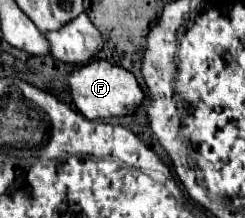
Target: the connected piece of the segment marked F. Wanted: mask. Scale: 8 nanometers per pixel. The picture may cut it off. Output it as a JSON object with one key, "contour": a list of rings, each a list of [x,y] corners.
{"contour":[[[92,61],[88,65],[76,67],[68,75],[68,85],[74,97],[74,105],[86,119],[108,119],[108,117],[122,117],[134,115],[136,109],[144,101],[144,91],[140,89],[136,77],[108,61]]]}

